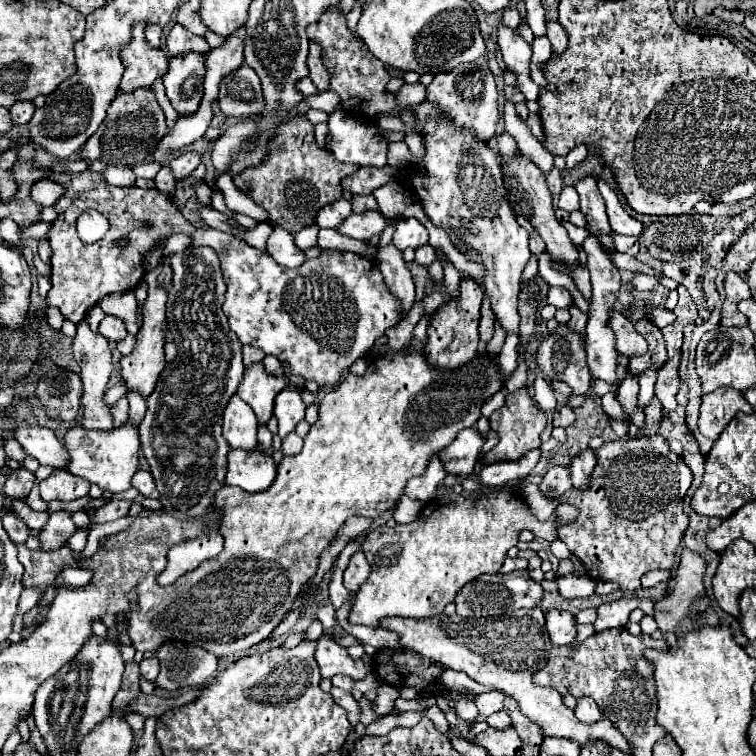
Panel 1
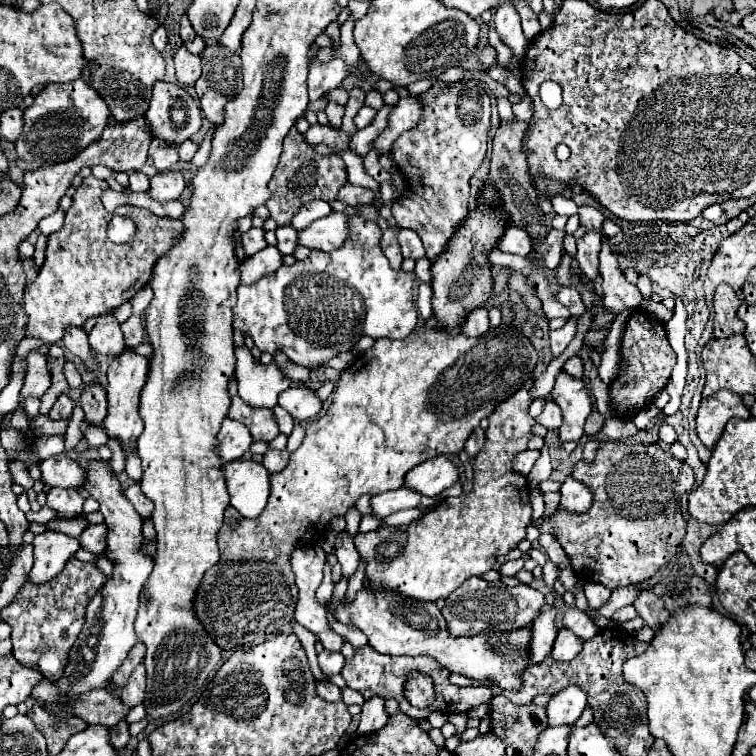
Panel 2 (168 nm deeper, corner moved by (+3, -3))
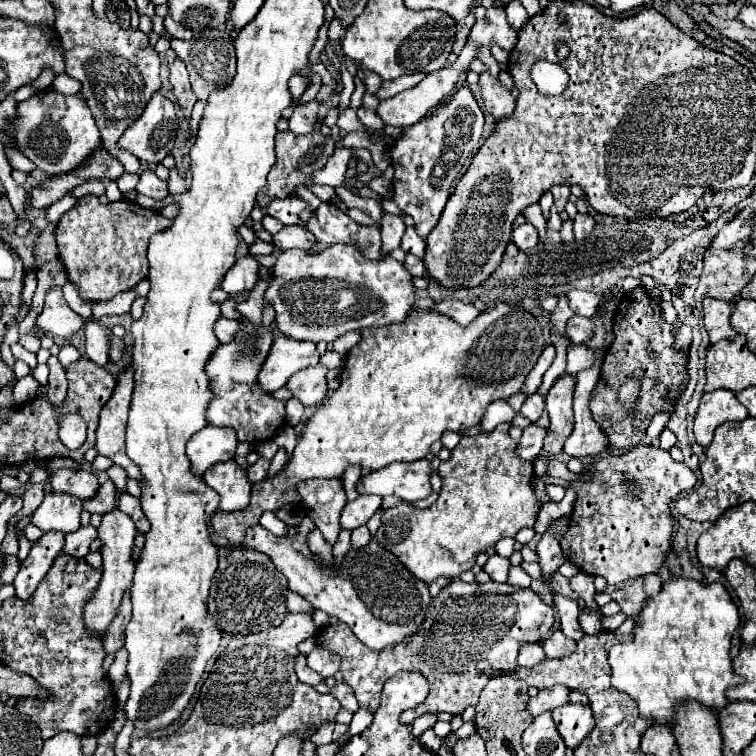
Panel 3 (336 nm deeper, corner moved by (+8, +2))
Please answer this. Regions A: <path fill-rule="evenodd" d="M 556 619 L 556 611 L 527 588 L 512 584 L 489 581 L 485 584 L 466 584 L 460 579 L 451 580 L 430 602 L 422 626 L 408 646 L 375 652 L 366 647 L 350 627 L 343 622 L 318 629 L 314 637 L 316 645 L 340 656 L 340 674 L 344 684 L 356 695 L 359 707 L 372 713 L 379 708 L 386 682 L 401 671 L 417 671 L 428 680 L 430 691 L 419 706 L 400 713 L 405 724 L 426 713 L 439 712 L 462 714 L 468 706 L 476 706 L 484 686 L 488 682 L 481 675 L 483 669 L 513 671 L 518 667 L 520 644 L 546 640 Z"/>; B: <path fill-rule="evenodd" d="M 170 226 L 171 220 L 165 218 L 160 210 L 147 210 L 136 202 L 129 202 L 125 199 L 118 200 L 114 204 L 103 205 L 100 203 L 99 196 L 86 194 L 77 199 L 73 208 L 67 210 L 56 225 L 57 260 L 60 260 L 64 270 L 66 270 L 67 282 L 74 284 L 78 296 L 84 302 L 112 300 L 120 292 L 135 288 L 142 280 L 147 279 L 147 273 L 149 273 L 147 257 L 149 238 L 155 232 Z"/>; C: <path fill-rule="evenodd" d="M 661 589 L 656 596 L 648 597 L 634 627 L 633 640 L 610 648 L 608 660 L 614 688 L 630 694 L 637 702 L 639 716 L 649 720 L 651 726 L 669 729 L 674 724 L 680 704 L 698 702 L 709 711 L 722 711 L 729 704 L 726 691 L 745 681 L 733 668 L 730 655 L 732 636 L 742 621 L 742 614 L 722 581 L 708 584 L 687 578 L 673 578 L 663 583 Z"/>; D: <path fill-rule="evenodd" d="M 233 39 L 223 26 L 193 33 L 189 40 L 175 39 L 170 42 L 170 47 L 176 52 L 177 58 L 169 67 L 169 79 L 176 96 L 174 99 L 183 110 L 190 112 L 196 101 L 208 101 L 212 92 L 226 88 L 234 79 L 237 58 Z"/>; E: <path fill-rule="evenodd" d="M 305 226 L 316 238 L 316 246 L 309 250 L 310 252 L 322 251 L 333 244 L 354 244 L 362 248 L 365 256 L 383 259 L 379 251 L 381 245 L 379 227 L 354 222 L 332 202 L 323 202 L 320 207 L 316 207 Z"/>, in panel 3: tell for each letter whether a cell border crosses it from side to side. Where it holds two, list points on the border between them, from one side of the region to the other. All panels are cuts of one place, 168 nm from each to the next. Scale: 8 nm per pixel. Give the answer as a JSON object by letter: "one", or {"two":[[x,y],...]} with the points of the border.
{"A":"one","B":"one","C":"one","D":{"two":[[177,58],[179,57],[186,65],[190,87],[197,100]]},"E":"one"}

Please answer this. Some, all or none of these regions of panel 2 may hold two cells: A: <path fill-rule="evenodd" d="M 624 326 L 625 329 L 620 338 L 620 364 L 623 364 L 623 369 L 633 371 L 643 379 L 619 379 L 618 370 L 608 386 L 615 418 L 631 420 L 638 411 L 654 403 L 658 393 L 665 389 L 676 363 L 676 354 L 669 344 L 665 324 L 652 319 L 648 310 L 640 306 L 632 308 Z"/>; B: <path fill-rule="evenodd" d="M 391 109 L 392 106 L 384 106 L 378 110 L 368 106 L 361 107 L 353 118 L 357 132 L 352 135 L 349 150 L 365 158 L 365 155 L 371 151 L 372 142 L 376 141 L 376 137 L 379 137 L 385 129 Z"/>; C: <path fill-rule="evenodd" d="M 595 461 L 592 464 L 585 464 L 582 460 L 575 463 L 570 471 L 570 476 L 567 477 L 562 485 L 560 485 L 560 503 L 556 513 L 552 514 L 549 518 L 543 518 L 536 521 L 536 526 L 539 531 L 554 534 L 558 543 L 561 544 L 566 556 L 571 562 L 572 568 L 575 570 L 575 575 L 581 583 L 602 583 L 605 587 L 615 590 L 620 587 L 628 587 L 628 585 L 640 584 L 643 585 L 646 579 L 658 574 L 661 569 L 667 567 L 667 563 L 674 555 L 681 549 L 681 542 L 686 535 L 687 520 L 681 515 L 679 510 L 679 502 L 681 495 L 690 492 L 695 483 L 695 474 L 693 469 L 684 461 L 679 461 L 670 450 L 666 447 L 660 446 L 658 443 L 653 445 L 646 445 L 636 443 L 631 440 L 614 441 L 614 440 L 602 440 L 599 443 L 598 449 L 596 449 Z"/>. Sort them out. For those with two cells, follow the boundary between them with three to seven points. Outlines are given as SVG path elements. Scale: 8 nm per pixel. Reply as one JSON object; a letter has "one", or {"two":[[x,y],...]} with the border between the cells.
{"A":"one","B":{"two":[[377,110],[374,119],[366,126],[357,130]]},"C":{"two":[[570,476],[588,488],[592,495],[591,504],[582,513],[557,511]]}}

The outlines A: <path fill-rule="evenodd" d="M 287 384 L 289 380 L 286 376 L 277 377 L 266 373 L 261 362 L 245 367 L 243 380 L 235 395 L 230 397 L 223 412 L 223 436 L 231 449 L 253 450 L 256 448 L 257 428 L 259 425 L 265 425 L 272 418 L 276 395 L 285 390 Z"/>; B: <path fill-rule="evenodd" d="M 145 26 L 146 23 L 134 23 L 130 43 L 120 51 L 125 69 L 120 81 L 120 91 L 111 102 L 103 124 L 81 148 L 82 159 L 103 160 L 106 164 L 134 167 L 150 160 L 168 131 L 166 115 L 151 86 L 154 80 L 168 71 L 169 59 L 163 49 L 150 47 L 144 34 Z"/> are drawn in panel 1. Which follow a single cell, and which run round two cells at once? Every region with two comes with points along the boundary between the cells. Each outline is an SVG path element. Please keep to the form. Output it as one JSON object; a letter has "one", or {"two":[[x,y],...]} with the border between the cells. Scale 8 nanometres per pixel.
{"A":{"two":[[235,395],[253,411],[259,424]]},"B":{"two":[[150,87],[142,86],[131,92],[120,91]]}}

